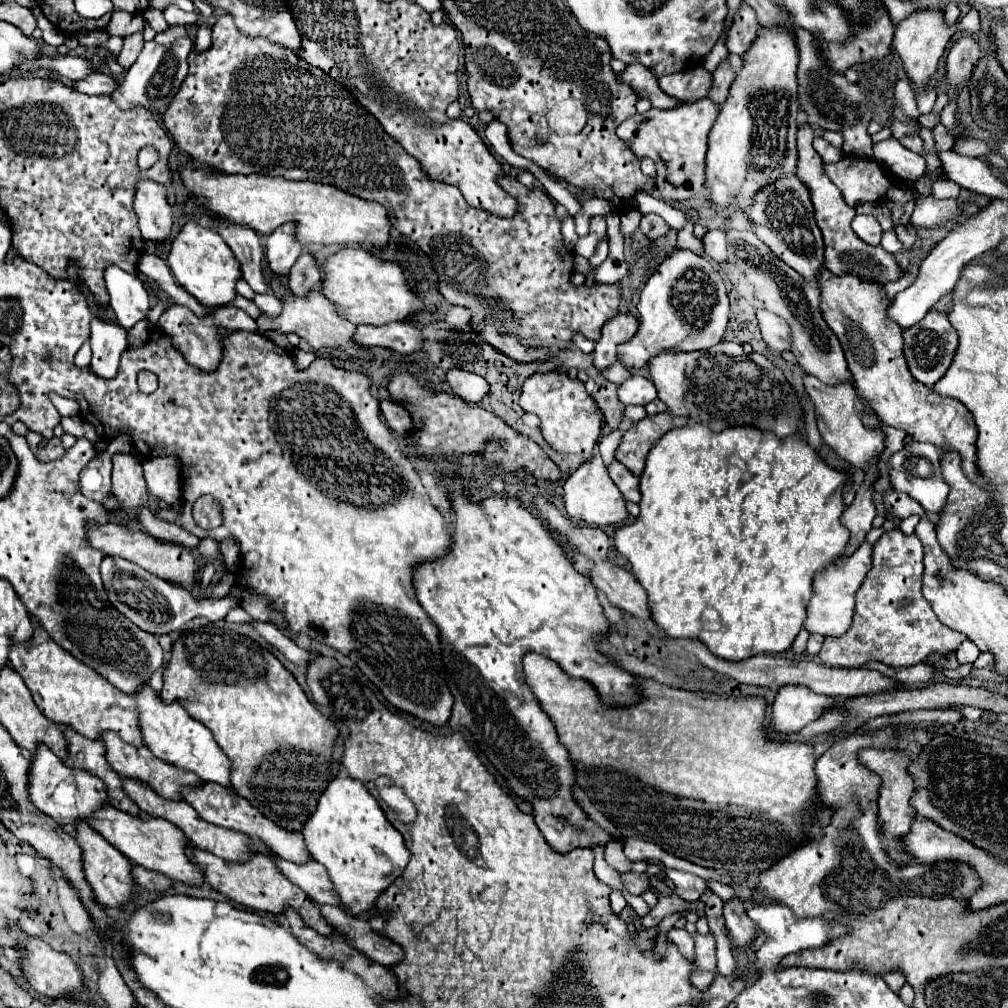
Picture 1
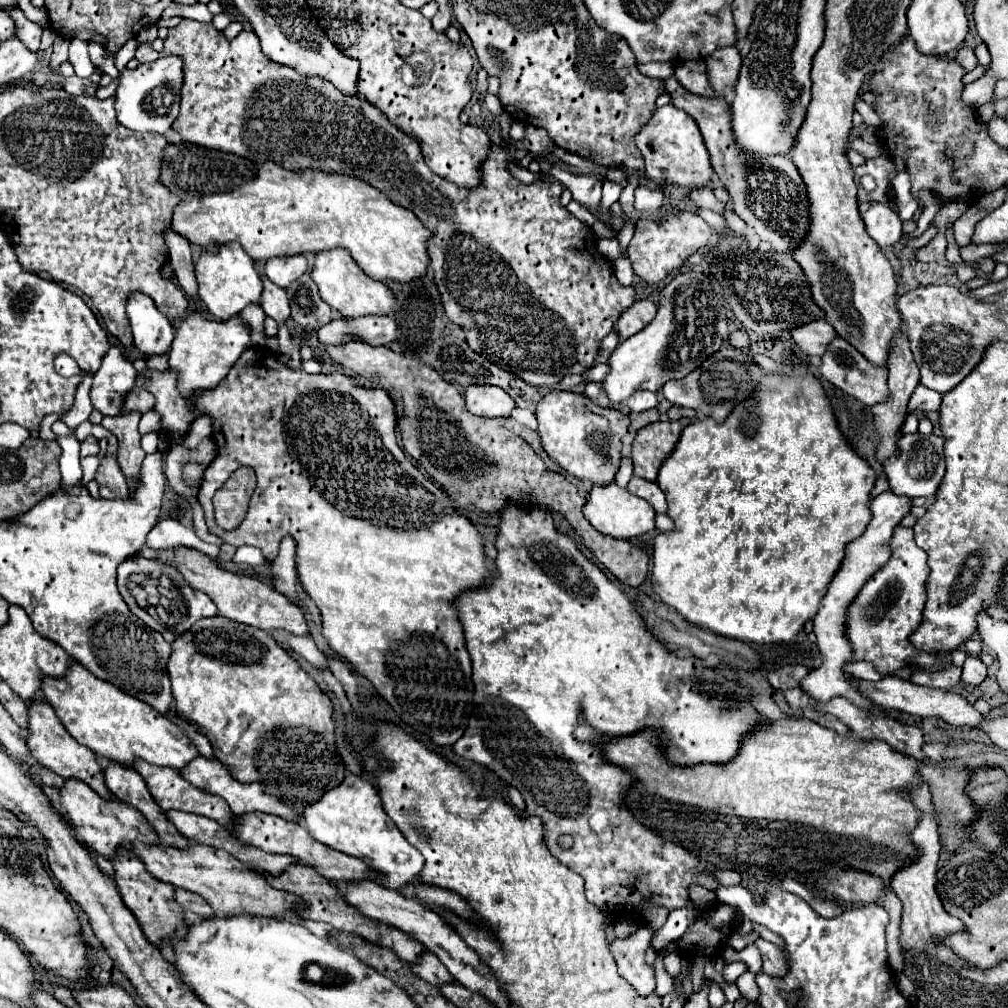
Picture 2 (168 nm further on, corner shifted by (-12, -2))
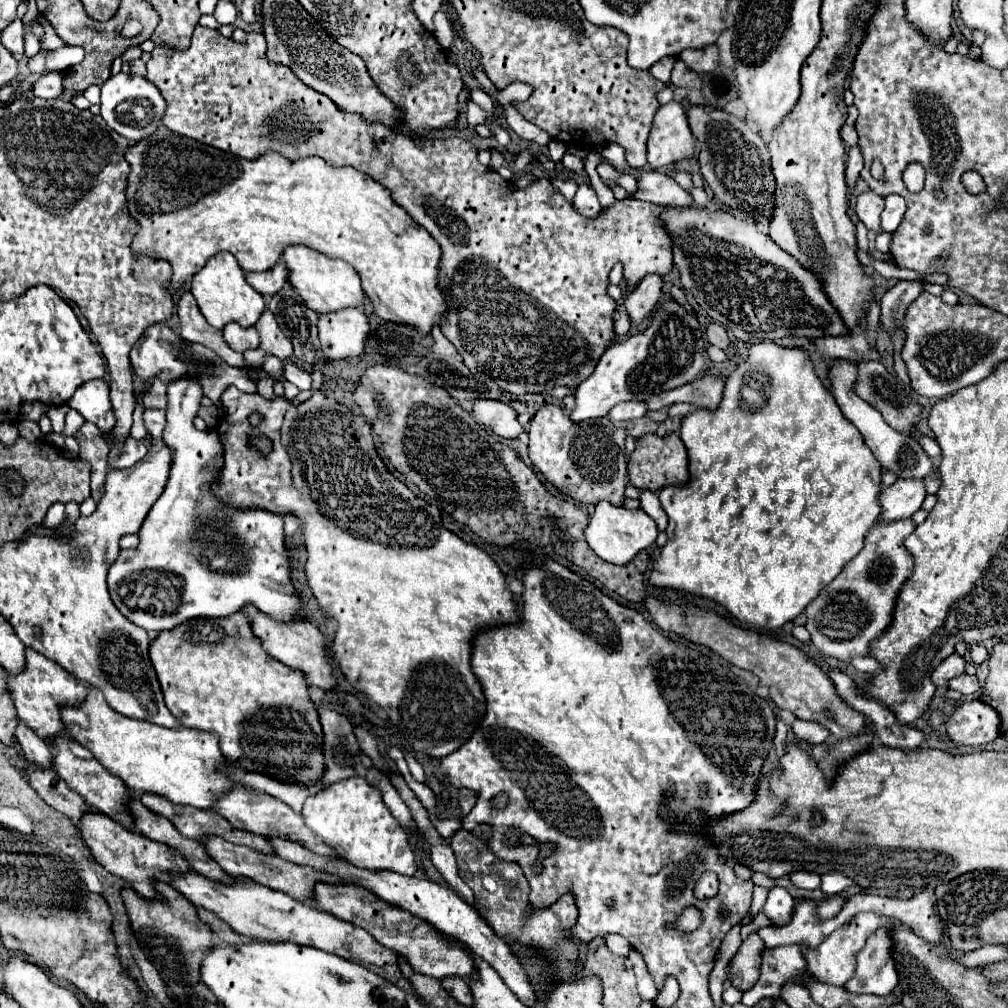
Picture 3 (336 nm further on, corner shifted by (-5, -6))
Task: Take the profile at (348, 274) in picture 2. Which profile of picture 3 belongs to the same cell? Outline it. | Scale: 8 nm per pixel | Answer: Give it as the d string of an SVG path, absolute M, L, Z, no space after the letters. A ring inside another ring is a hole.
M303 245L287 247L283 253L283 261L289 269L289 283L303 295L303 301L307 307L311 307L317 313L335 313L347 307L361 307L365 299L365 291L361 287L361 279L357 271L337 259L329 259L313 249L307 249Z

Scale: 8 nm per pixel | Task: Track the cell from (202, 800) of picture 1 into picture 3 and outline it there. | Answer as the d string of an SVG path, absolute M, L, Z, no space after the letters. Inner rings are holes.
M265 837L265 841L271 845L271 849L275 851L275 855L279 855L285 861L297 863L297 865L307 865L319 871L327 871L331 875L337 875L339 879L343 879L345 883L355 883L355 885L363 885L365 889L369 889L371 893L375 893L381 901L391 903L399 909L405 909L409 913L413 913L415 917L427 921L429 925L437 927L441 933L451 935L453 939L459 939L463 943L467 943L467 947L471 951L475 951L475 955L479 955L483 961L487 961L499 975L501 979L507 983L507 987L527 1005L533 1007L533 1003L537 1001L535 991L529 983L529 977L523 969L523 965L519 963L517 955L511 951L511 947L499 939L499 935L495 935L495 931L483 921L483 917L477 913L477 909L473 909L469 903L465 903L451 887L447 885L439 885L433 883L429 879L415 879L415 877L405 877L393 871L359 871L355 867L351 867L347 861L343 859L335 859L335 857L321 857L309 849L303 849L299 843L295 841L287 841L287 839L269 839Z

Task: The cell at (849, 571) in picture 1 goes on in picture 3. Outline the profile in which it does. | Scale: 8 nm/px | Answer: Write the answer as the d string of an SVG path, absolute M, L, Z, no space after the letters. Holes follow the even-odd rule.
M897 479L879 495L879 523L891 523L911 517L925 499L925 487L917 479Z

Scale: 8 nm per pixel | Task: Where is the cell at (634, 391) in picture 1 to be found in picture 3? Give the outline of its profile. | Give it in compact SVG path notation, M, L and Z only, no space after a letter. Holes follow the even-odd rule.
M625 401L625 403L615 405L609 411L609 417L613 423L623 423L627 419L639 419L645 413L647 413L647 405L643 401Z

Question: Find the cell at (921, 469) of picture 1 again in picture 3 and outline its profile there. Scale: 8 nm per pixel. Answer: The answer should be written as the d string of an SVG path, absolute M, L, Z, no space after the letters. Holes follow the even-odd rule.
M841 361L837 365L833 365L829 369L829 377L833 383L833 395L837 405L841 407L843 415L861 431L867 447L873 451L875 459L879 461L883 471L891 471L895 473L899 479L925 479L927 475L931 475L935 471L935 465L931 461L931 457L927 455L927 451L921 447L921 443L917 439L913 439L909 433L899 433L895 429L891 429L887 425L887 421L883 419L883 415L879 415L879 411L875 411L867 401L859 399L853 393L853 383L855 383L855 365Z

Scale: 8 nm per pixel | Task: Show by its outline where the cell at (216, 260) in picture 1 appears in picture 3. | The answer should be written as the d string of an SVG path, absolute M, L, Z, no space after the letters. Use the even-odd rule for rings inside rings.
M227 251L217 253L199 273L193 275L191 293L197 301L203 317L215 329L223 329L225 323L229 323L229 321L239 321L239 325L243 325L243 327L255 325L259 315L265 311L265 299L245 281L245 273L239 267L235 255L231 255Z

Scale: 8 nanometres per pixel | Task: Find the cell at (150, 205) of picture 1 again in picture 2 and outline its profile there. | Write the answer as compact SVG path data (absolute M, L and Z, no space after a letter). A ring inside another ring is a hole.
M172 229L166 231L166 243L170 249L170 265L174 269L174 275L182 287L182 291L194 301L200 303L198 299L198 283L194 277L194 261L192 261L192 251L190 251L190 243L180 237L178 233L174 233Z

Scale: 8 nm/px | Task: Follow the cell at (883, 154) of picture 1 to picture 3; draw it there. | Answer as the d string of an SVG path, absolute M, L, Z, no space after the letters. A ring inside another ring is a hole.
M887 195L885 197L885 209L881 213L883 231L895 231L903 219L905 213L905 201L901 195Z

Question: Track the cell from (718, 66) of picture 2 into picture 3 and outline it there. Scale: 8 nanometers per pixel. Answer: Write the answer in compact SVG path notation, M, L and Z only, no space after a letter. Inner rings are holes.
M711 45L699 51L683 51L679 55L679 59L683 59L687 63L687 67L691 67L691 71L703 75L703 73L713 73L719 67L719 47Z

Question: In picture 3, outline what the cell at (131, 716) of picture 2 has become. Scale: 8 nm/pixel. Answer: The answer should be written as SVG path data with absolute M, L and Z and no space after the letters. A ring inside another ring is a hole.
M87 687L87 697L79 707L63 707L61 719L73 741L89 749L107 771L123 779L123 783L135 793L157 793L177 805L211 809L213 799L233 785L229 779L215 775L215 767L225 763L223 755L219 755L215 735L187 731L183 727L165 729L155 723L127 719L107 705L103 691L97 687Z

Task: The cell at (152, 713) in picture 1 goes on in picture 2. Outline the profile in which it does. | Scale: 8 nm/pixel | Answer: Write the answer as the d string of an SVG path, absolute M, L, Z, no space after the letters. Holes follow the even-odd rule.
M198 755L192 763L188 763L188 767L182 771L184 779L190 781L194 787L210 793L210 795L218 795L222 797L230 809L240 817L244 813L250 813L250 811L260 811L260 813L268 813L268 815L278 815L286 821L292 821L292 823L298 823L302 825L304 819L302 815L294 815L294 811L290 811L290 807L286 807L286 803L282 803L278 797L270 795L270 793L264 793L262 785L260 783L250 783L250 785L244 785L244 783L238 783L230 771L226 769L226 765L222 765L218 759L204 759L202 755Z

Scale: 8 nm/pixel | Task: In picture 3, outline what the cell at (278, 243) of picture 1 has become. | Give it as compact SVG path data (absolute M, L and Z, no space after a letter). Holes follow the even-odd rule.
M279 261L275 267L263 273L245 273L245 279L261 295L275 295L289 281L289 271L287 271L287 265Z

